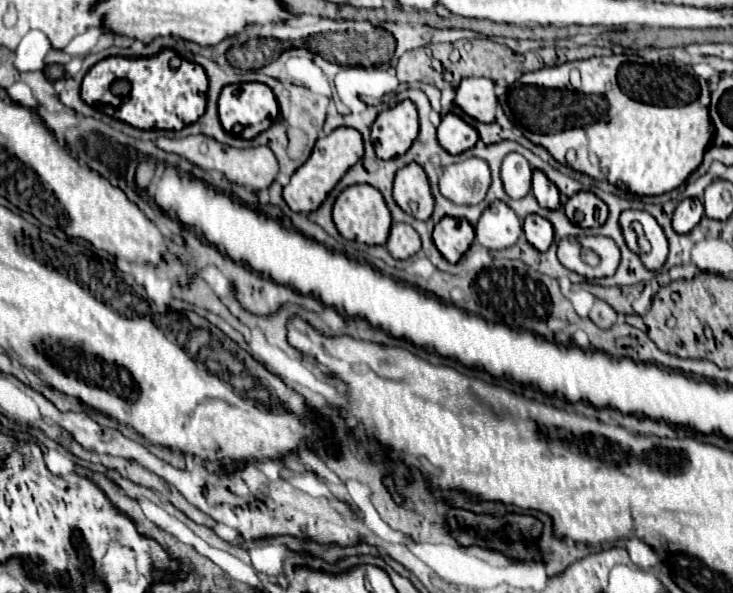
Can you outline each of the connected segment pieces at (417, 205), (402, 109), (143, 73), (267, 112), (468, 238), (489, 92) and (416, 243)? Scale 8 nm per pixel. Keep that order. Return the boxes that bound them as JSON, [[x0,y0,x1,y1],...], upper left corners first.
[[394,164,434,220],[372,100,418,160],[82,48,208,130],[218,82,278,138],[434,216,474,262],[456,78,498,122],[386,224,420,260]]

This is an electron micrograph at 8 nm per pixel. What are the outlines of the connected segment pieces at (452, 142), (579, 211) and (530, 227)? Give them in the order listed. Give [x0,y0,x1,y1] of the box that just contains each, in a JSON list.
[[438,112,478,154],[564,192,608,228],[524,214,554,252]]

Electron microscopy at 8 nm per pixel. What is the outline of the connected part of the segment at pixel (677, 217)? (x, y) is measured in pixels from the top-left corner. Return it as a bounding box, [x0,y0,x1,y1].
[672,198,704,234]

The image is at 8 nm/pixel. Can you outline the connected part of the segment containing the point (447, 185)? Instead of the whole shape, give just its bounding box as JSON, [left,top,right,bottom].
[440,158,490,204]

